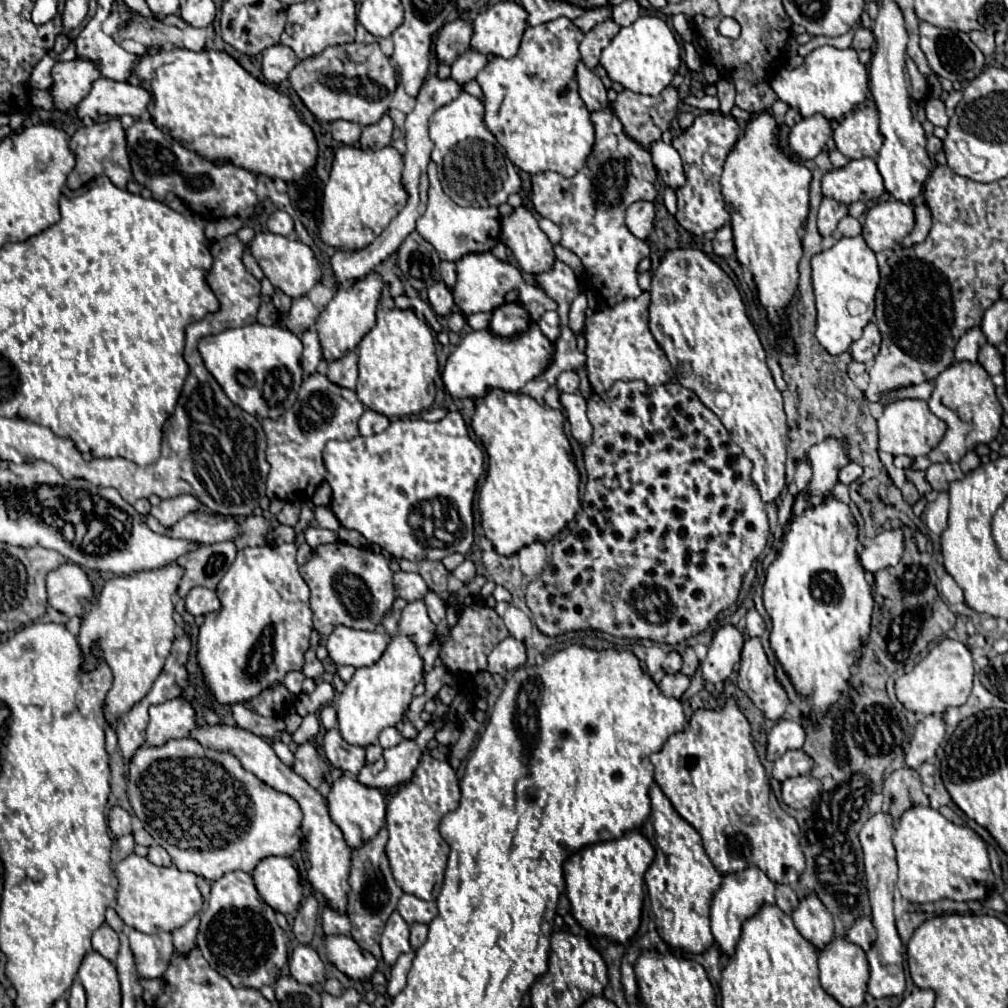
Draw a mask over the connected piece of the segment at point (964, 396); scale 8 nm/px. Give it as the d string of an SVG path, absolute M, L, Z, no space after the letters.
M957 361L951 367L947 367L935 381L935 389L929 399L929 409L933 415L943 419L947 423L947 433L943 441L927 455L917 457L909 469L927 469L929 463L943 463L943 461L959 461L969 449L973 449L979 443L989 443L995 439L999 427L1001 427L1001 415L1003 407L999 405L995 397L995 385L991 381L991 375L979 365L971 361Z

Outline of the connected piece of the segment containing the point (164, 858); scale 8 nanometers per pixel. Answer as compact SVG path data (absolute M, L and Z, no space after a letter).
M151 845L147 859L149 859L153 865L159 865L159 867L171 867L171 865L173 865L169 853L167 853L161 845Z

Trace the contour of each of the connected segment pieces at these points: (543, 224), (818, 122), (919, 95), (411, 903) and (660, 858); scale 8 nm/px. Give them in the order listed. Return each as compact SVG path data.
M539 219L539 227L543 229L543 233L549 237L549 241L551 241L553 245L559 243L561 231L559 231L559 227L557 227L553 221L549 221L549 219Z
M815 113L793 125L789 133L789 147L801 159L813 159L825 149L829 137L831 137L831 123L821 113Z
M909 57L905 59L905 65L907 65L909 77L911 77L911 85L913 85L913 99L917 99L917 101L927 99L927 83L925 83L925 77L919 73L919 69L915 67L915 63Z
M403 895L399 899L397 911L401 917L435 917L437 915L435 901L423 901L423 899L417 899L415 895Z
M657 783L651 785L649 797L651 815L643 823L641 833L655 847L655 861L645 873L645 883L649 889L657 931L661 939L671 947L691 953L703 953L713 943L709 927L709 905L713 891L721 885L721 873L707 857L701 835L673 809L671 801Z

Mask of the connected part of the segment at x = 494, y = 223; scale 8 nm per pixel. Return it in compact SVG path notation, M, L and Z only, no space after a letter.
M431 161L429 163L429 201L427 201L427 211L419 217L417 221L417 231L421 237L425 237L439 257L443 261L457 261L467 253L481 253L481 251L491 251L495 243L499 241L499 211L497 207L459 207L453 203L445 193L439 177L437 177L437 165Z

